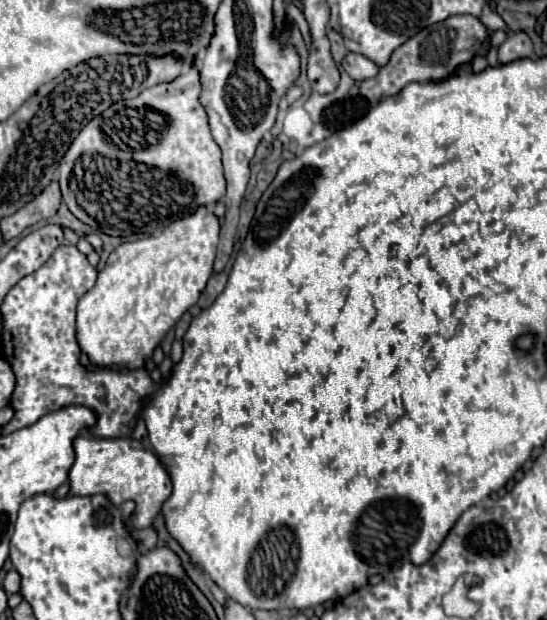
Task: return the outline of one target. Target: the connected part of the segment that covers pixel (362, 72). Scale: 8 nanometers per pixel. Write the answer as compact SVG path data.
M349 53L343 61L341 61L341 67L349 73L349 77L353 79L353 81L357 81L357 83L361 83L361 81L365 81L365 79L371 79L371 77L375 77L377 73L379 73L379 67L371 61L371 59L367 59L367 57L357 57L355 53Z

